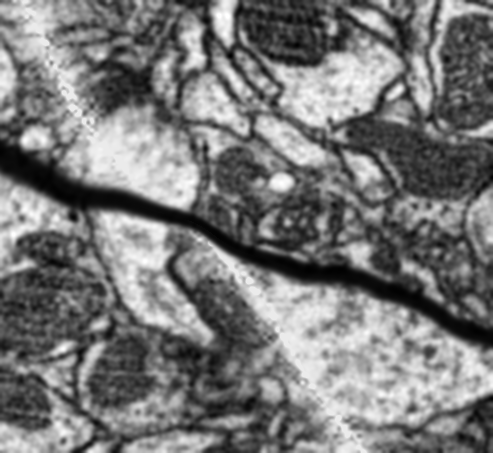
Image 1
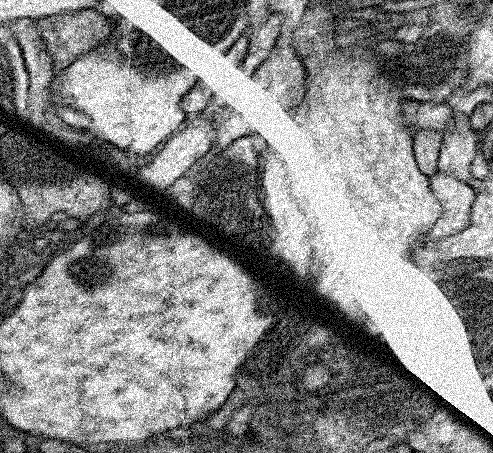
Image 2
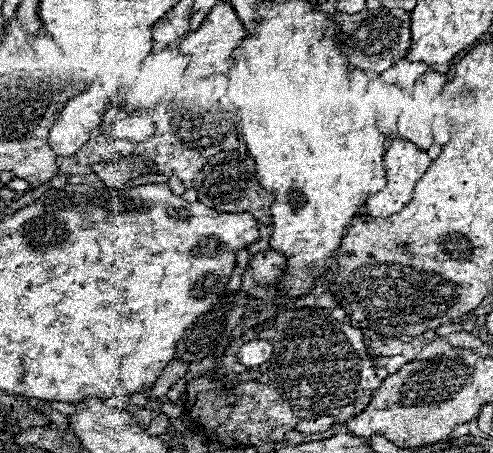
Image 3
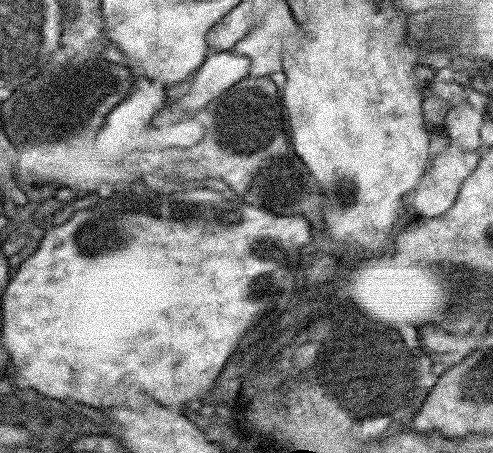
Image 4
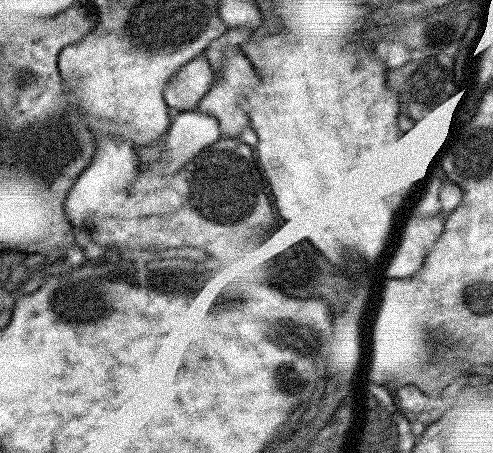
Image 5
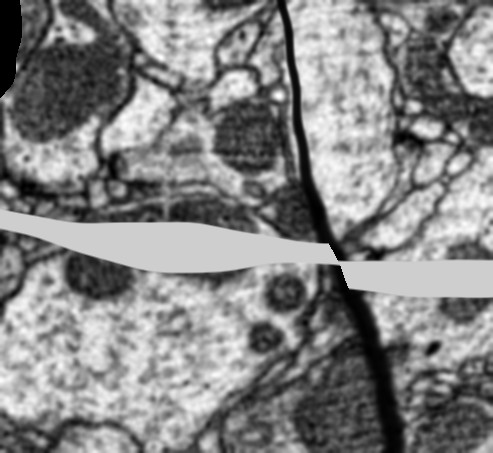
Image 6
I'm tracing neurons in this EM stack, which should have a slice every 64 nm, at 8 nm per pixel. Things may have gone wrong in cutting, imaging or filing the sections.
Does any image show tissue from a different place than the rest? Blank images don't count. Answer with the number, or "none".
none

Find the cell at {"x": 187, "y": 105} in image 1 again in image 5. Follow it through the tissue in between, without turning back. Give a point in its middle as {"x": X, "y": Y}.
{"x": 223, "y": 104}

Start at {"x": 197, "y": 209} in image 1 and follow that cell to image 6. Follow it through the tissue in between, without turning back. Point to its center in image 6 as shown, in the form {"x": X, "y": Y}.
{"x": 297, "y": 214}

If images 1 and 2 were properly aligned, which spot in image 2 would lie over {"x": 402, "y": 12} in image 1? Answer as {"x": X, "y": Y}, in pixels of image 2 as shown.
{"x": 53, "y": 34}

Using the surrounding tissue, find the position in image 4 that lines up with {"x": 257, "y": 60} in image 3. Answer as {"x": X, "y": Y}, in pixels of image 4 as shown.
{"x": 316, "y": 61}

